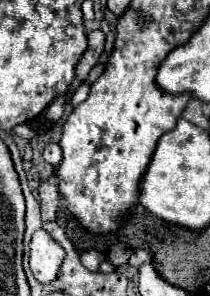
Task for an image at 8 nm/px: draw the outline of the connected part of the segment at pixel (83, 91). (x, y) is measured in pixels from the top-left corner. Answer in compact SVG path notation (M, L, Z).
M82 83L82 85L78 85L72 93L70 93L70 105L72 107L76 107L78 103L82 103L86 97L88 97L88 91L90 91L90 85L86 85L86 83Z

